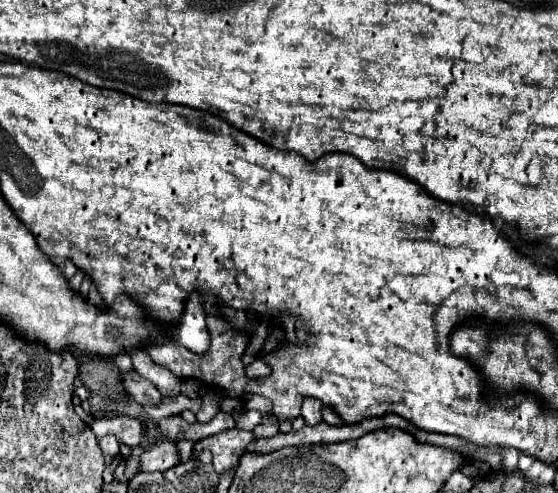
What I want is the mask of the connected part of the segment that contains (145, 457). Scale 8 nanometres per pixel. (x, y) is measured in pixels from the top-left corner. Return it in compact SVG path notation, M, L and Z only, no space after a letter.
M157 441L155 445L147 447L141 455L141 473L153 473L153 471L167 471L169 467L175 467L179 463L175 443L171 441Z

